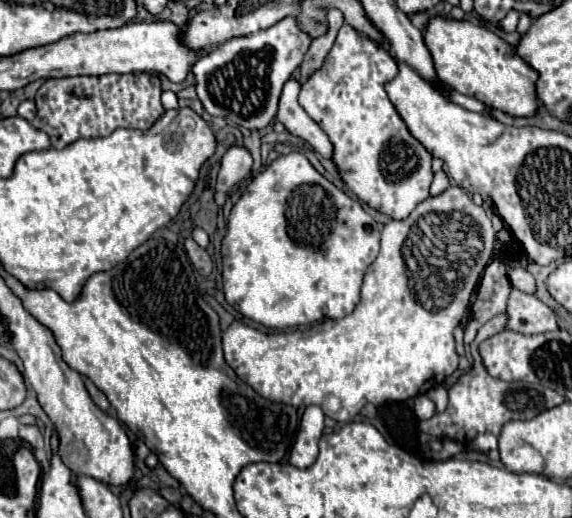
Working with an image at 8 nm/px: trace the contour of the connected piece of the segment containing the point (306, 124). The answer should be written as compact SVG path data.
M289 79L285 83L281 99L279 99L277 121L281 121L291 135L297 135L297 137L305 139L325 159L331 159L333 145L331 145L329 137L319 129L319 125L299 107L299 103L297 103L299 89L301 89L301 83L297 79Z

